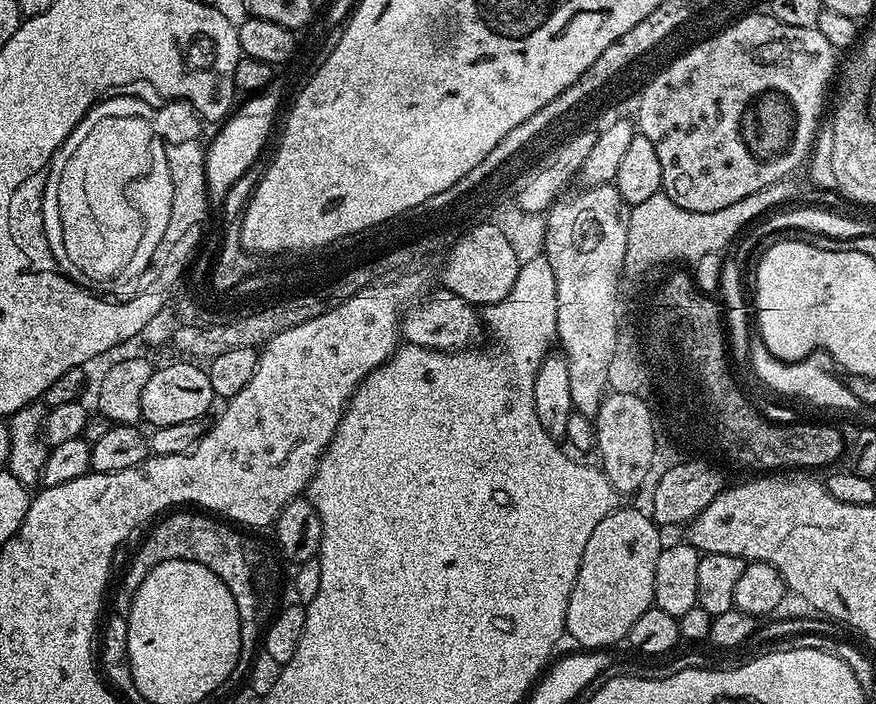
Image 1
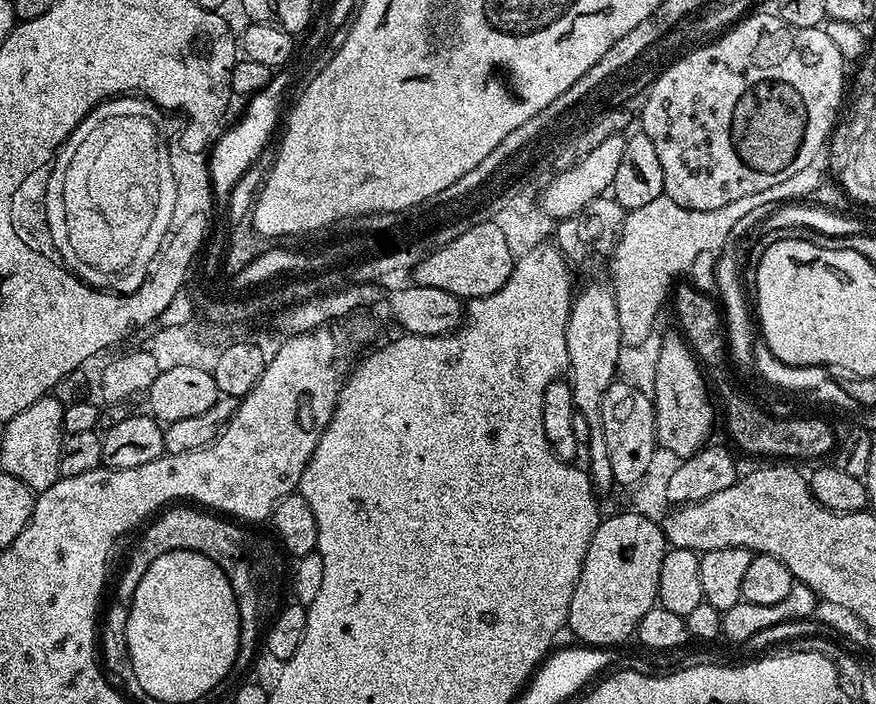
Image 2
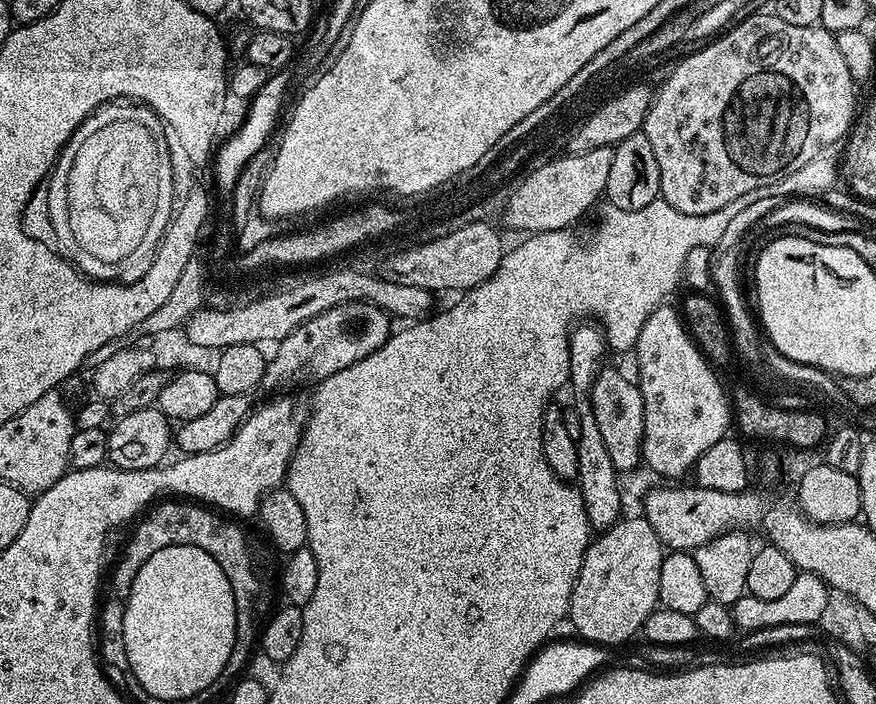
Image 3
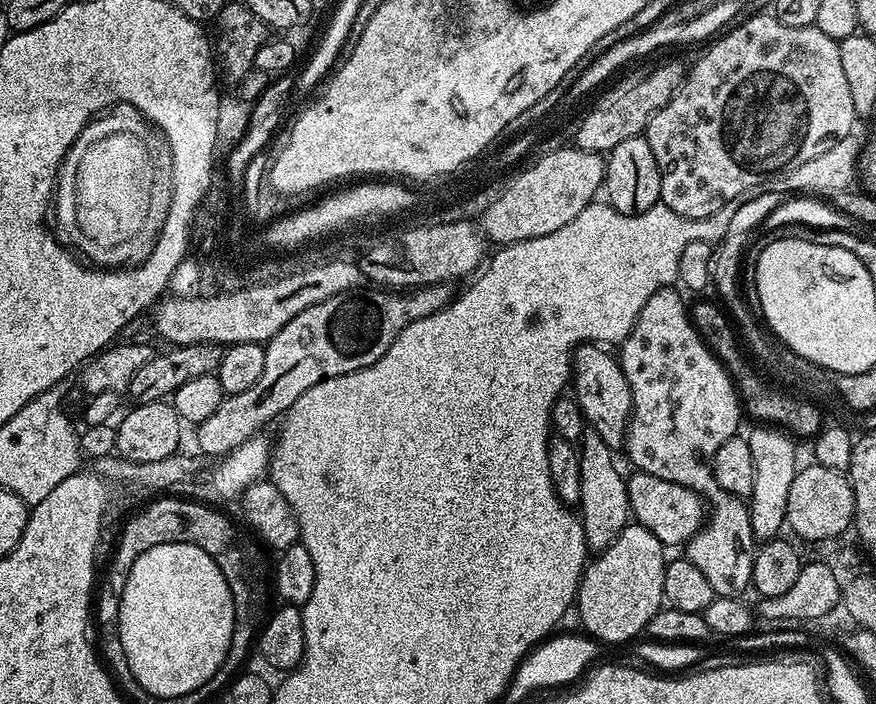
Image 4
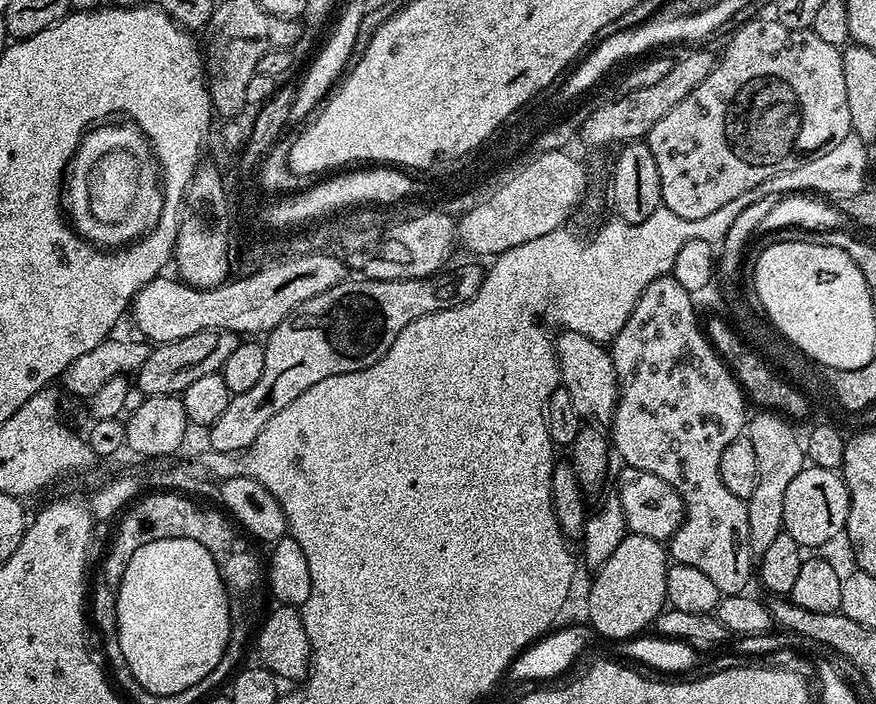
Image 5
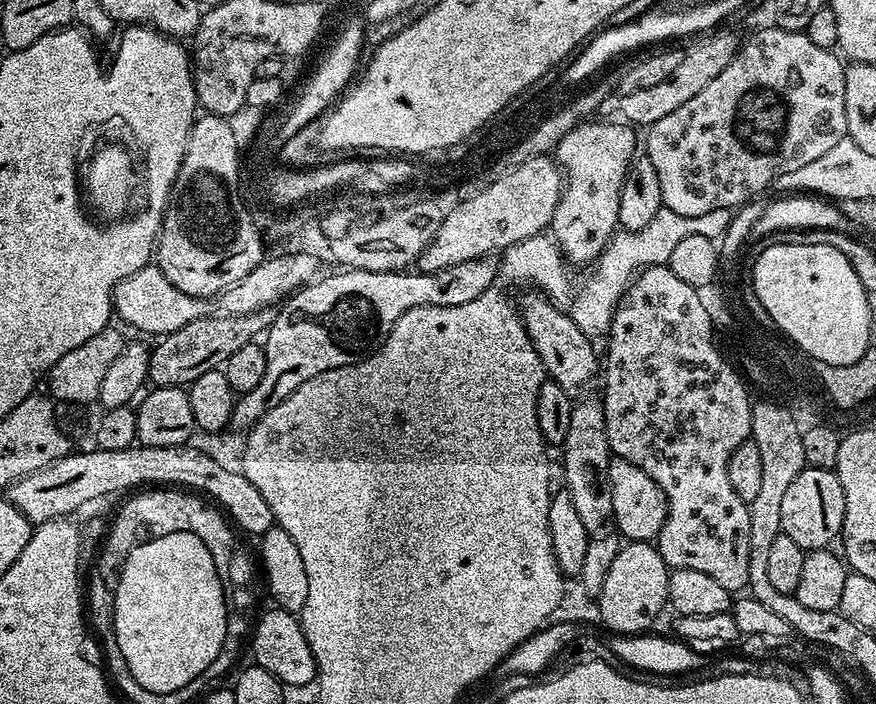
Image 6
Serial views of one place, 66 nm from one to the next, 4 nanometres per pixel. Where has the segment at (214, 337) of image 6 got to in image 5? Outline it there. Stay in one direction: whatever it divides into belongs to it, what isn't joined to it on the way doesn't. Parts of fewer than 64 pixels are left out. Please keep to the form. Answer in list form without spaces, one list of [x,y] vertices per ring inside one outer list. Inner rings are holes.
[[[206,330],[198,334],[190,334],[190,338],[178,338],[174,342],[157,344],[149,351],[146,362],[134,373],[134,384],[141,388],[144,396],[180,396],[186,386],[192,385],[198,378],[206,378],[206,374],[214,374],[223,368],[226,358],[239,346],[241,337],[235,332],[222,330]]]

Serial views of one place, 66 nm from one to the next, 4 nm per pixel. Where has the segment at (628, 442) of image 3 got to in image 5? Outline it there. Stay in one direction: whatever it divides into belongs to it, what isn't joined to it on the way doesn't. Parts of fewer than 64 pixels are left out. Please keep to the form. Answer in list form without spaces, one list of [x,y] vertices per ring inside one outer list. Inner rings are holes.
[[[571,330],[561,331],[554,343],[561,385],[570,394],[570,398],[574,398],[574,410],[578,410],[581,421],[591,422],[596,426],[611,425],[618,398],[618,382],[611,351],[586,334]]]

